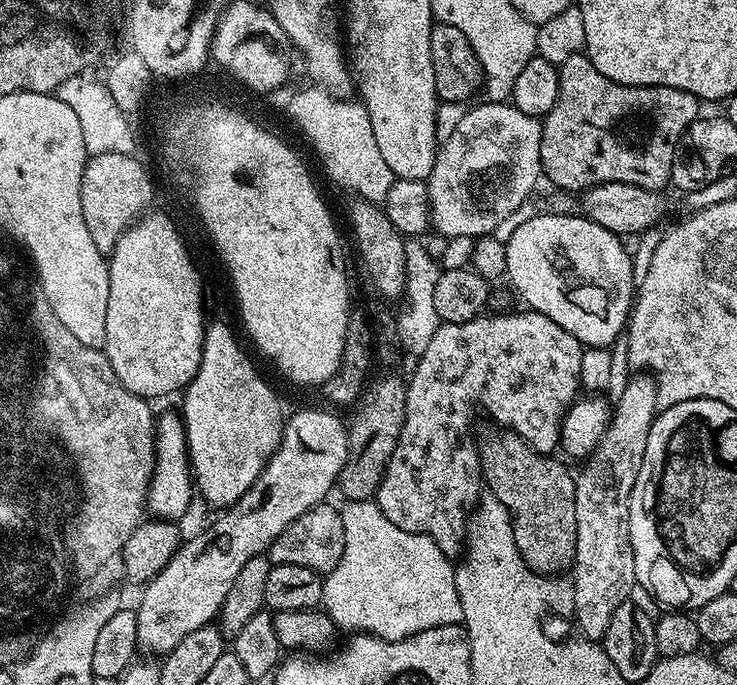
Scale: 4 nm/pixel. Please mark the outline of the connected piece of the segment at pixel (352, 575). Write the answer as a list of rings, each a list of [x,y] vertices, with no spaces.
[[[375,499],[347,501],[340,513],[342,526],[346,526],[346,550],[342,550],[342,562],[324,576],[322,590],[323,611],[336,623],[337,629],[352,628],[348,630],[383,640],[405,640],[422,630],[463,619],[460,599],[464,592],[457,592],[455,565],[432,538],[402,530],[390,522]]]

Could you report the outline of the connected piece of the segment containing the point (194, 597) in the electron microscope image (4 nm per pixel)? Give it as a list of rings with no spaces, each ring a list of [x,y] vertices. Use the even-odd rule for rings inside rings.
[[[304,408],[287,417],[284,421],[284,433],[280,439],[280,445],[276,447],[276,453],[270,458],[270,462],[262,470],[262,474],[238,498],[238,502],[232,507],[223,509],[220,516],[205,532],[192,536],[183,541],[180,549],[166,562],[166,566],[150,583],[143,585],[140,596],[140,605],[135,605],[134,611],[138,618],[137,649],[144,652],[160,652],[166,654],[190,634],[190,630],[198,630],[202,626],[213,623],[220,615],[220,607],[230,591],[230,585],[234,583],[234,577],[238,570],[250,562],[250,558],[262,556],[268,548],[294,522],[294,518],[300,518],[306,510],[310,510],[315,504],[325,503],[329,499],[328,491],[337,487],[340,479],[340,471],[348,457],[348,429],[345,421],[339,420],[332,412],[323,412],[320,408]]]

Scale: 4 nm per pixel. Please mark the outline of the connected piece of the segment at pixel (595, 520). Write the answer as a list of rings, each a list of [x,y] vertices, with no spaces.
[[[636,374],[625,386],[610,412],[608,429],[596,443],[596,448],[583,461],[584,469],[576,476],[574,490],[574,519],[576,521],[577,542],[572,563],[574,578],[572,588],[574,598],[570,601],[574,607],[574,616],[579,628],[587,639],[598,640],[603,637],[614,610],[622,601],[629,599],[636,584],[634,570],[633,544],[630,542],[630,494],[634,490],[634,482],[638,478],[638,470],[642,470],[642,458],[646,458],[646,438],[650,438],[650,426],[656,420],[658,409],[656,399],[658,390],[656,381],[648,374]]]

